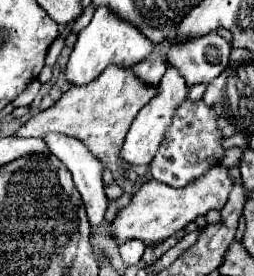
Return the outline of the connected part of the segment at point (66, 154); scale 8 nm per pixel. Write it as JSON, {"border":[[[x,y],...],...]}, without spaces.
{"border":[[[53,133],[53,135],[43,137],[43,141],[49,147],[49,151],[53,155],[57,155],[73,173],[75,187],[81,193],[85,207],[87,207],[89,223],[93,227],[101,225],[105,219],[105,209],[109,205],[109,199],[103,191],[103,179],[101,179],[103,165],[101,165],[101,161],[93,159],[91,151],[79,139],[73,139],[69,135],[55,135]]]}

